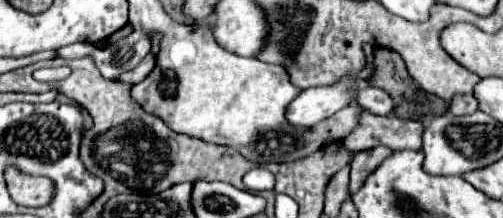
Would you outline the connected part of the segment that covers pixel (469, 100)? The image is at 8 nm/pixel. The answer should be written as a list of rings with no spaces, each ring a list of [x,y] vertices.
[[[454,95],[450,101],[448,101],[448,107],[446,111],[452,113],[452,115],[466,115],[466,113],[474,113],[476,111],[476,101],[472,95]]]

